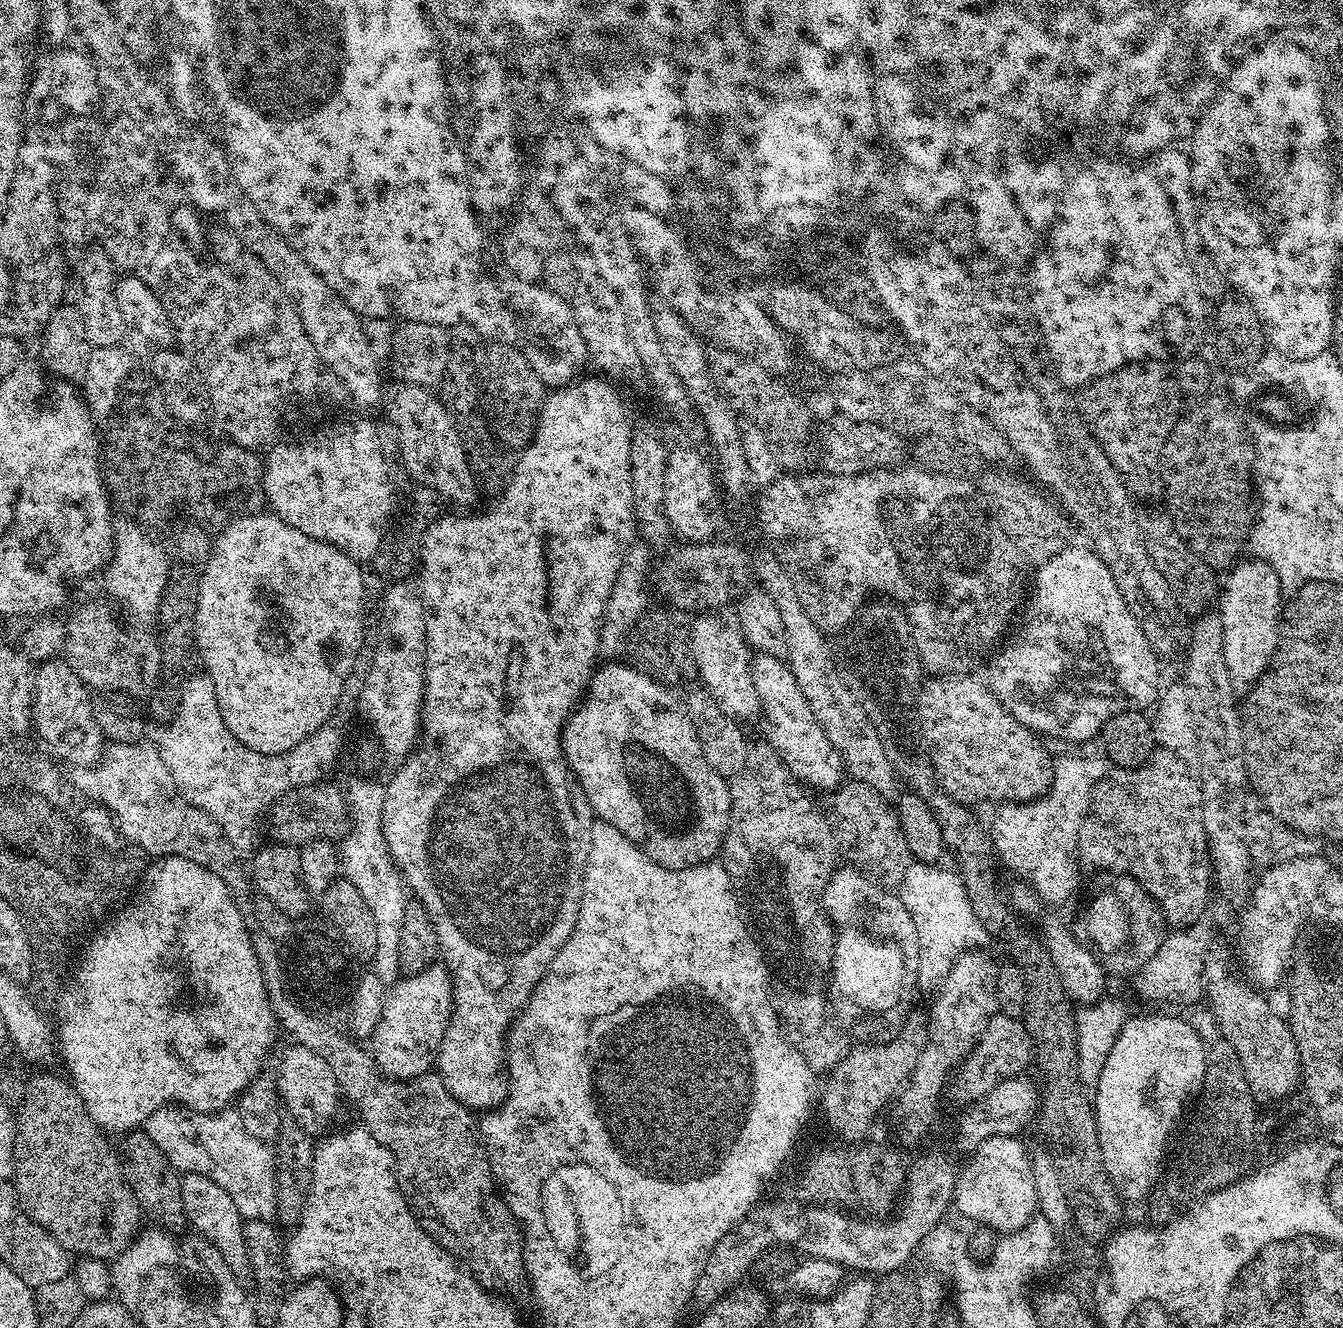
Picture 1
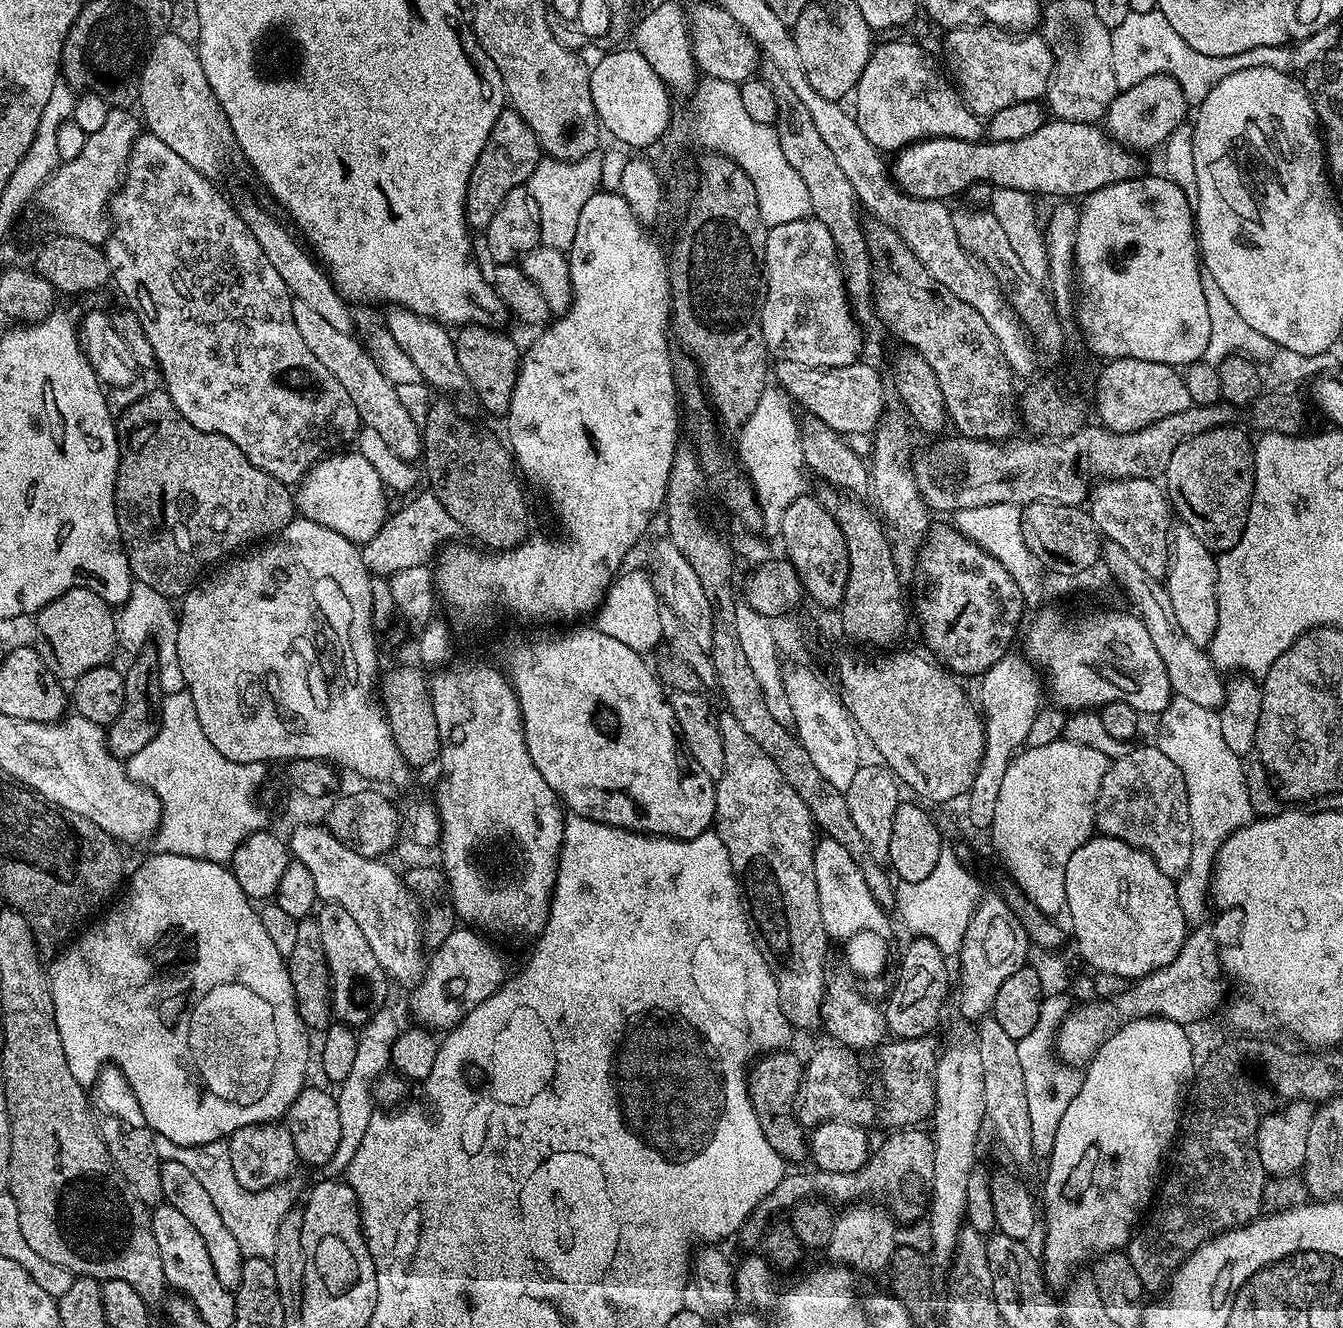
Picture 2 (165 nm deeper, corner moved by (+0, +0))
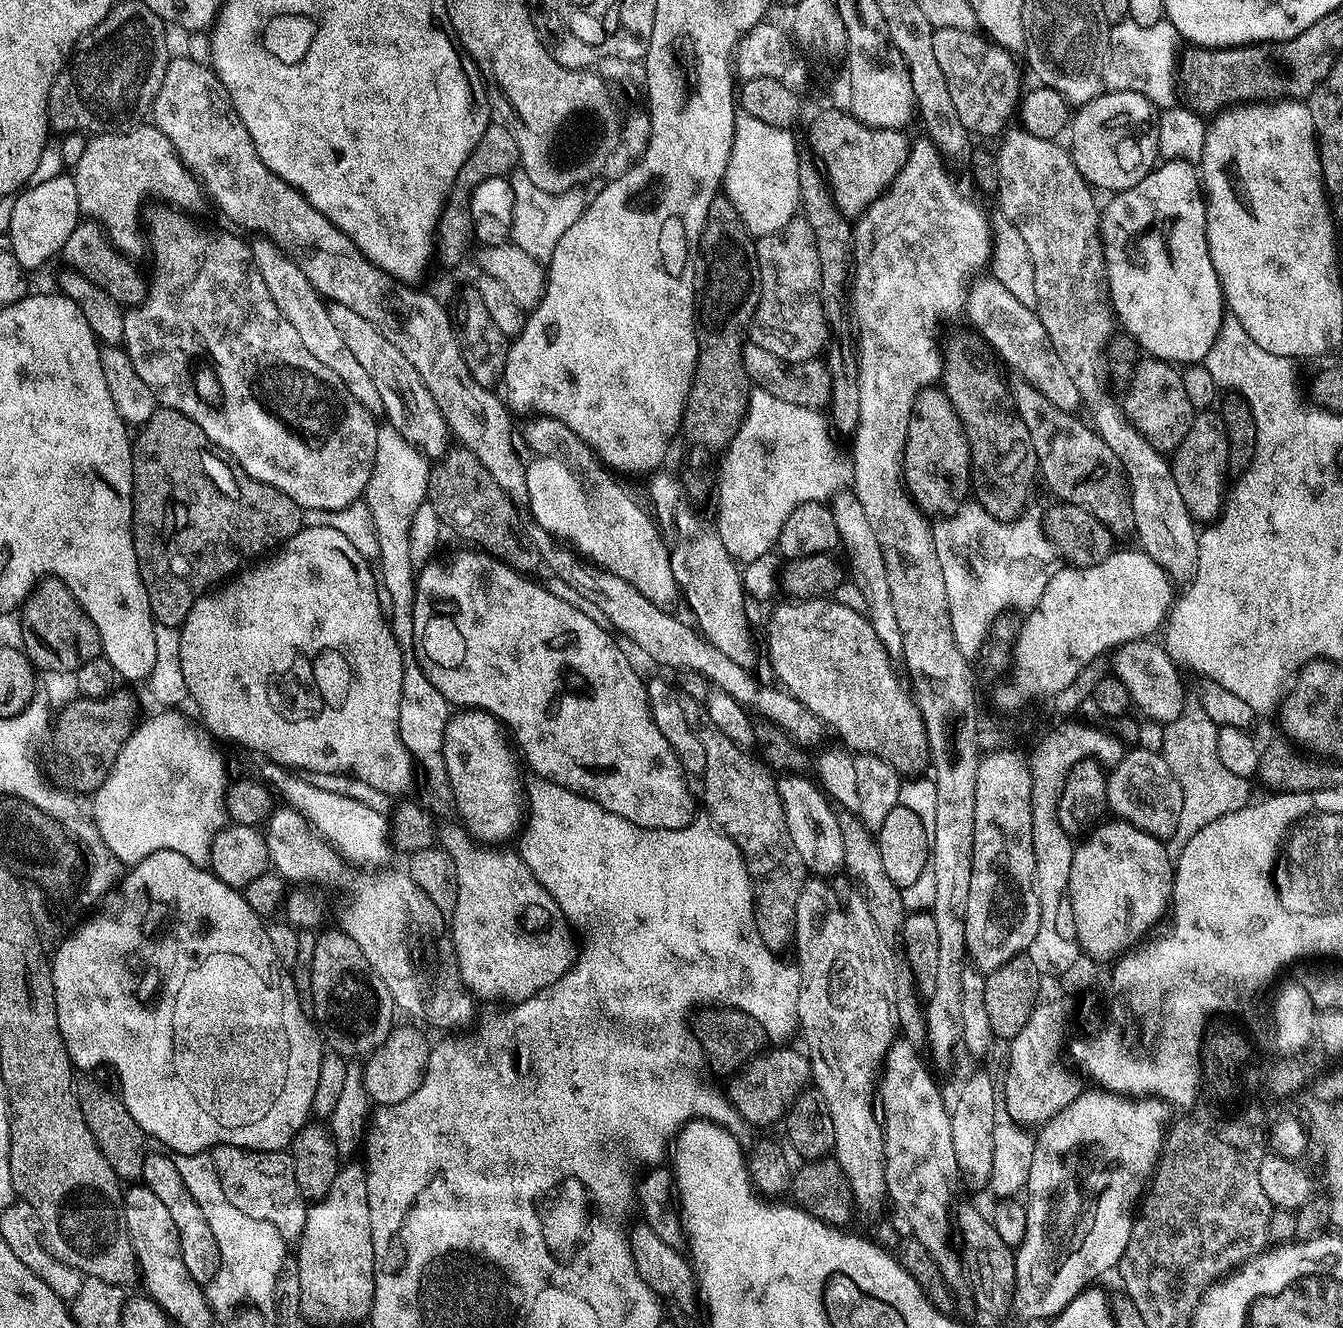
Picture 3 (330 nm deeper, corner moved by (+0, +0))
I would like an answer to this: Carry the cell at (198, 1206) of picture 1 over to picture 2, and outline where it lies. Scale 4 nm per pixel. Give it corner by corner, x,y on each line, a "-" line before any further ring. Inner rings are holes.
163,1161
160,1173
164,1200
170,1206
174,1206
174,1210
179,1210
192,1223
194,1230
198,1230
198,1235
206,1244
207,1253
210,1254
210,1263
214,1266
214,1274
218,1277
218,1282
222,1282
222,1286
235,1290
242,1282
242,1266
246,1257
244,1251
238,1246
234,1234
230,1234
226,1222
222,1222
222,1214
218,1214
214,1202
210,1202
210,1194
206,1194
202,1182
198,1182
198,1178
194,1178
194,1174
190,1174
190,1170
182,1166
182,1162

